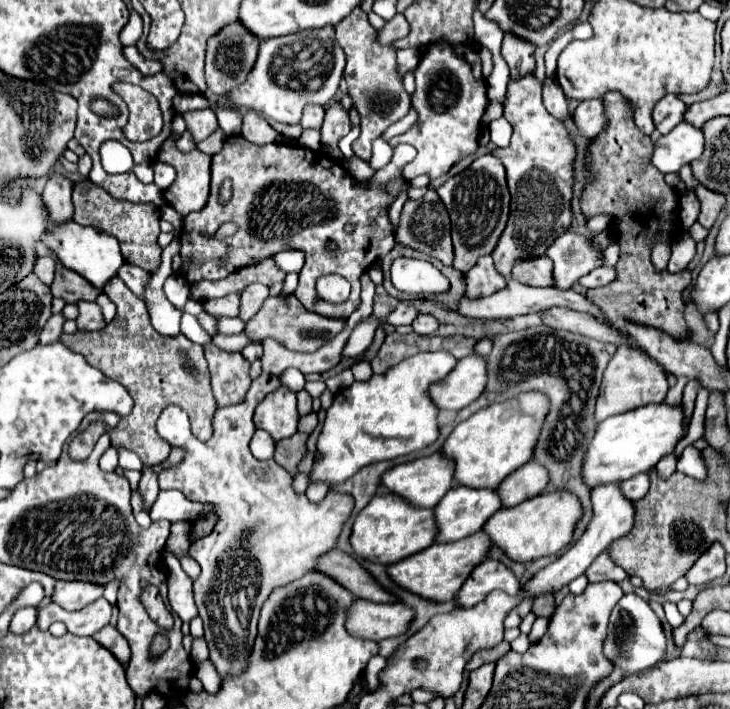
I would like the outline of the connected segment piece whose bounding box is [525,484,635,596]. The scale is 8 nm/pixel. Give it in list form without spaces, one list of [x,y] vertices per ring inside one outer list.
[[[599,484],[599,488],[593,488],[591,494],[591,502],[593,502],[593,520],[589,522],[585,534],[575,542],[575,546],[569,548],[569,552],[565,552],[561,558],[557,558],[557,562],[549,564],[547,568],[539,570],[529,582],[527,582],[527,590],[531,590],[531,594],[541,596],[547,592],[557,592],[563,586],[567,586],[571,580],[575,580],[577,576],[585,574],[585,570],[591,566],[591,562],[617,538],[625,536],[635,522],[635,506],[631,500],[627,500],[627,496],[621,494],[619,484]]]

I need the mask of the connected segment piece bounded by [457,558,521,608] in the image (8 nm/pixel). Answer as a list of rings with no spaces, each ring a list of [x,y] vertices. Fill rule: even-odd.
[[[487,558],[485,562],[479,564],[479,568],[475,568],[471,572],[467,582],[461,586],[461,590],[457,594],[459,608],[471,608],[471,606],[483,602],[485,596],[493,590],[503,590],[503,592],[515,596],[519,592],[519,588],[521,588],[519,580],[503,562]]]

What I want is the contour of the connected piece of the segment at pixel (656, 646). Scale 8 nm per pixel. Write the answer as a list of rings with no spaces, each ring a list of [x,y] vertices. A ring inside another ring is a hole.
[[[625,594],[617,602],[611,614],[607,640],[605,640],[605,656],[615,666],[623,668],[625,674],[633,674],[633,672],[641,672],[643,668],[653,668],[657,662],[661,662],[665,648],[667,648],[667,638],[655,612],[649,608],[649,604],[641,596]]]

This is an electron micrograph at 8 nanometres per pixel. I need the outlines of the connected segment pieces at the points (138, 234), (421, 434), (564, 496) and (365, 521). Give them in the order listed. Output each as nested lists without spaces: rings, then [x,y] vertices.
[[[81,180],[73,188],[73,206],[75,214],[73,220],[81,226],[95,226],[107,234],[113,234],[121,244],[121,254],[125,262],[139,266],[147,272],[153,272],[161,264],[161,248],[157,244],[159,236],[159,218],[161,212],[155,204],[131,204],[125,200],[115,200],[109,192],[101,190],[97,184],[91,184],[91,180]]]
[[[421,352],[385,374],[373,374],[367,382],[353,382],[349,388],[337,392],[317,442],[323,460],[311,470],[311,480],[325,480],[335,486],[363,466],[407,456],[433,444],[439,438],[439,410],[429,396],[429,386],[443,380],[455,364],[457,358],[449,352]]]
[[[543,492],[535,498],[529,498],[513,508],[501,508],[495,512],[483,530],[491,536],[491,540],[505,550],[509,558],[515,562],[531,562],[549,554],[557,554],[565,548],[575,532],[575,524],[581,520],[583,508],[579,498],[573,492]]]
[[[377,494],[355,518],[351,534],[355,556],[379,564],[395,564],[411,554],[417,554],[419,550],[425,550],[431,544],[435,544],[433,508],[417,508],[397,494]]]

